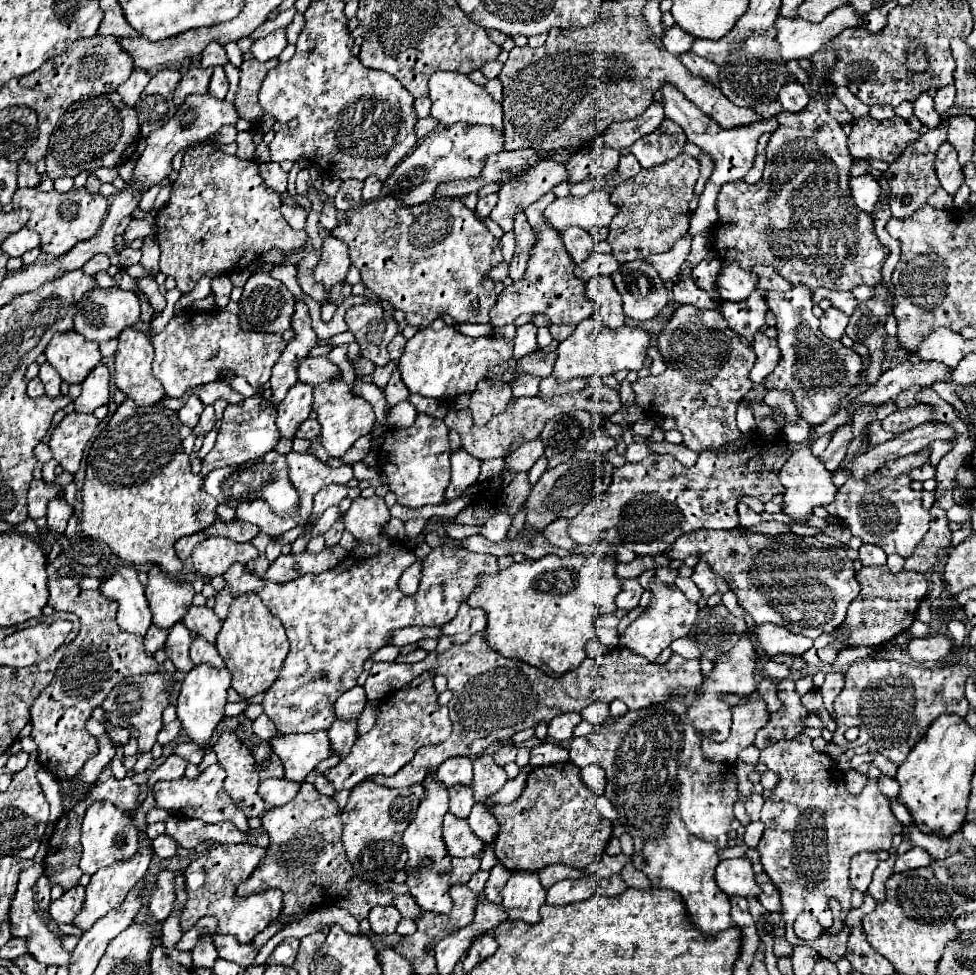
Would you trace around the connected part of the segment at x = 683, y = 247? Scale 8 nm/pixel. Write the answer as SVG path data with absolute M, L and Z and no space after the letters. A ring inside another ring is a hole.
M686 236L674 244L672 251L660 253L660 255L648 255L648 257L644 257L644 261L652 263L664 281L672 281L676 277L676 273L680 271L680 265L684 263L691 251L691 243L691 236Z

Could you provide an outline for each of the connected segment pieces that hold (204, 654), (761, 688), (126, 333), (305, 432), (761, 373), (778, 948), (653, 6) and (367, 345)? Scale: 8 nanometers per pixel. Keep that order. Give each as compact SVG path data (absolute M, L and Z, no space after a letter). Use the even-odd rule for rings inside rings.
M198 633L194 635L192 647L190 647L190 657L192 657L192 661L194 661L196 665L200 665L200 663L208 663L208 665L218 667L218 669L224 667L222 657L220 657L218 651L216 651L216 645L210 643L210 641L206 641L206 639L204 639L202 635L198 635Z
M762 679L760 683L758 683L758 695L760 695L760 699L764 699L766 703L768 703L768 711L772 713L772 711L778 711L780 709L780 699L778 699L778 695L776 695L776 681L772 681L772 679Z
M132 327L124 329L118 337L118 351L116 351L116 371L114 371L114 383L120 391L126 393L128 399L132 399L138 405L154 405L164 397L162 383L152 375L152 361L154 361L154 347L146 333L136 331Z
M306 419L302 423L302 427L298 429L298 435L300 439L316 439L320 435L320 423L316 419Z
M758 331L754 335L752 349L756 353L756 363L754 363L754 369L750 371L750 379L754 383L762 383L762 379L766 379L778 365L778 359L780 359L778 343L774 339L768 339L762 331Z
M774 937L774 955L776 957L792 957L792 945L784 937Z
M654 1L646 3L644 15L646 15L646 21L648 21L650 27L652 27L652 37L660 37L660 31L662 31L662 27L660 27L660 17L662 17L662 13L660 13L658 3L654 3Z
M366 303L348 309L346 323L360 345L362 357L376 365L386 365L390 361L386 345L398 333L398 323L392 317L386 317L378 305Z

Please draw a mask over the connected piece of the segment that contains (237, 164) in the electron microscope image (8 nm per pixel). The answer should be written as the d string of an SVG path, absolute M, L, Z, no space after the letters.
M198 145L186 151L178 179L172 183L172 195L164 209L156 217L156 237L160 241L162 257L160 271L176 279L176 289L186 295L196 287L196 281L204 277L204 271L228 273L246 269L254 259L270 249L294 251L308 241L306 231L294 231L280 213L280 195L266 187L258 175L254 161L242 161L234 155L216 151L212 145Z

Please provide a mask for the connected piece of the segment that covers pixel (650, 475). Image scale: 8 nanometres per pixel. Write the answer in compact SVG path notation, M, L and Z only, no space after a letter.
M742 435L738 443L730 443L726 451L716 453L714 449L702 451L694 467L684 467L672 455L648 455L640 463L624 463L614 469L612 483L608 491L596 499L592 499L576 517L570 519L568 535L578 545L596 545L596 543L612 543L622 545L636 555L660 555L666 553L672 543L690 531L696 529L734 529L740 527L736 505L740 497L756 497L762 503L770 501L776 493L782 493L782 485L778 483L778 471L784 461L792 455L788 445L788 453L772 449L772 445L754 445L750 447L750 437Z

